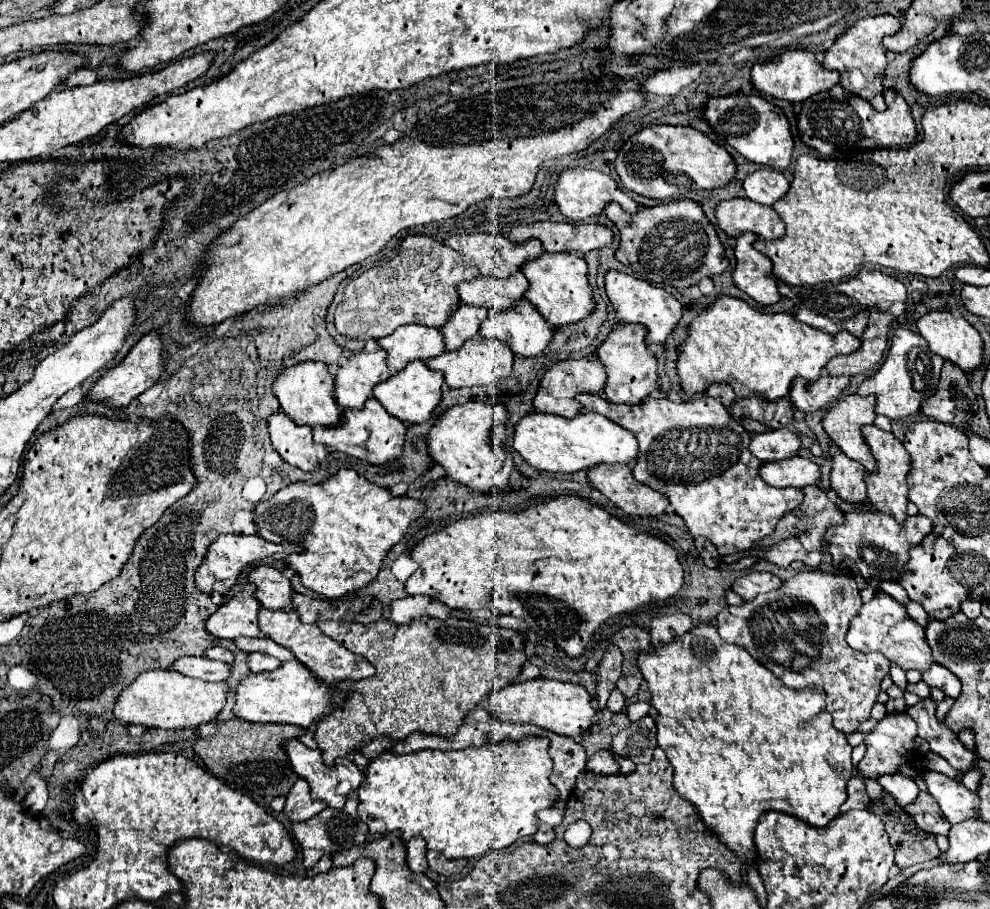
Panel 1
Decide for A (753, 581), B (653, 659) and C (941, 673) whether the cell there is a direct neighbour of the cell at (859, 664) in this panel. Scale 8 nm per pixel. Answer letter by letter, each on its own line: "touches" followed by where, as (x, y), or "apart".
A: touches (765, 592)
B: touches (780, 679)
C: apart

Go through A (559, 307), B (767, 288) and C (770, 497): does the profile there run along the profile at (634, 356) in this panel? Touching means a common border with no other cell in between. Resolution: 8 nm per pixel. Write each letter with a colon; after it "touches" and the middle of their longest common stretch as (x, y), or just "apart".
A: apart
B: apart
C: touches (622, 403)

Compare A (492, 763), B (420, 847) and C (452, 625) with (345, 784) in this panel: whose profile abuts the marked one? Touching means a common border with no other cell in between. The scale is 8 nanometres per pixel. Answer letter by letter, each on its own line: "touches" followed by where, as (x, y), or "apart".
A: touches (362, 782)
B: apart
C: touches (334, 762)

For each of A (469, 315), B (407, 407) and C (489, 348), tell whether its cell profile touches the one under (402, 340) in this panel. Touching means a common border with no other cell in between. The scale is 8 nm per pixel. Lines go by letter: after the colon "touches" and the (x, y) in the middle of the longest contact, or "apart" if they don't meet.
A: touches (443, 339)
B: touches (409, 363)
C: touches (435, 355)

